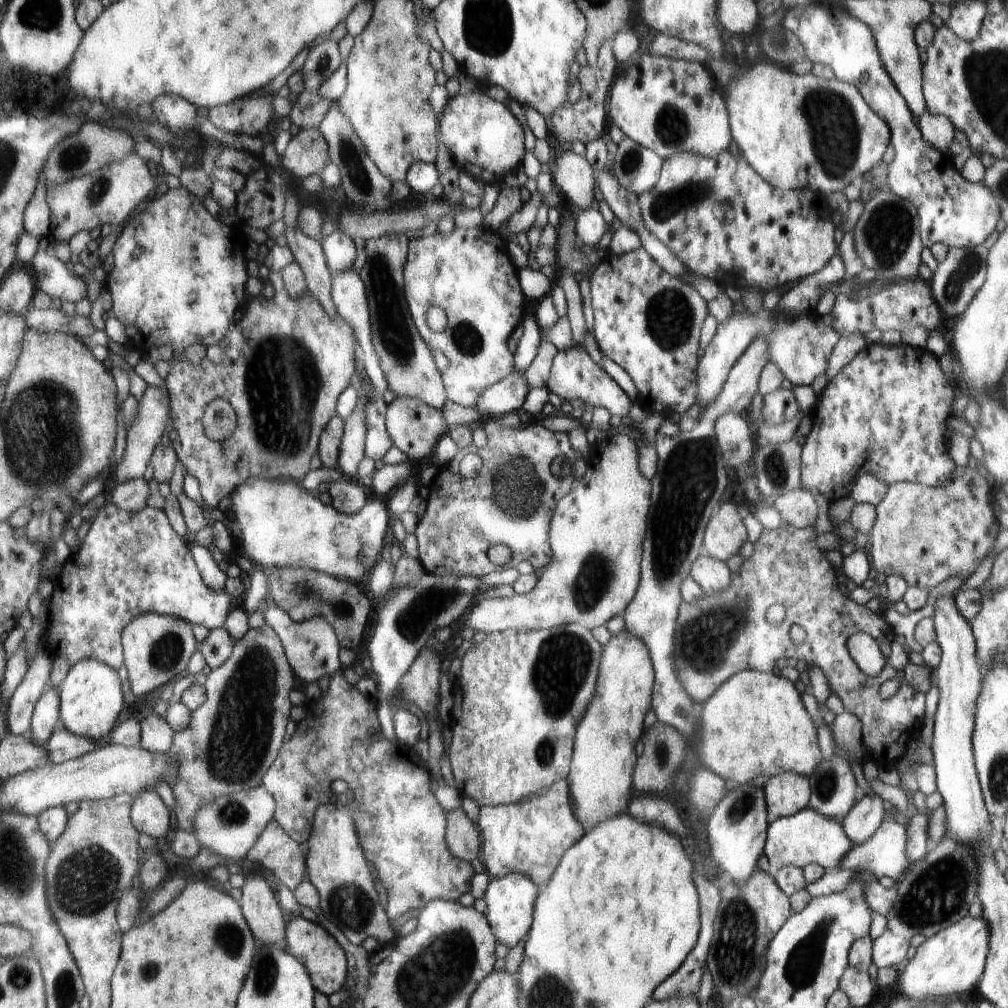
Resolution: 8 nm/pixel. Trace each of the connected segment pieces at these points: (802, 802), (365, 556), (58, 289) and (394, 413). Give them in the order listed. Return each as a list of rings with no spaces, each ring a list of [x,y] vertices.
[[[780,773],[769,778],[763,791],[764,799],[769,803],[769,818],[776,821],[777,818],[789,817],[808,808],[811,784],[802,775]]]
[[[260,478],[249,485],[239,484],[232,494],[232,511],[236,514],[240,524],[241,535],[239,543],[241,550],[251,560],[264,570],[273,568],[306,568],[321,570],[335,577],[347,578],[349,581],[362,578],[366,572],[371,572],[374,564],[378,562],[378,554],[384,546],[384,535],[388,528],[388,510],[384,502],[380,502],[377,496],[360,509],[357,513],[347,515],[337,511],[331,505],[322,503],[310,492],[297,486],[294,480]]]
[[[50,236],[40,240],[38,251],[31,265],[38,290],[50,293],[50,296],[60,298],[61,301],[75,304],[88,298],[90,281],[84,277],[82,280],[76,278],[68,270],[68,266],[50,252],[52,244]]]
[[[398,395],[390,403],[389,412],[386,413],[386,426],[389,427],[390,438],[393,438],[394,446],[404,452],[408,460],[413,463],[426,458],[436,446],[438,438],[446,432],[446,422],[442,418],[442,412],[428,403],[404,395]]]

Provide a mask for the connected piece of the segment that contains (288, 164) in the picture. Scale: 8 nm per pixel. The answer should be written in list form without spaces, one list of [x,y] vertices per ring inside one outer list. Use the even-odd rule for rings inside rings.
[[[301,129],[293,136],[280,158],[281,170],[303,178],[318,175],[328,164],[329,148],[319,129]]]

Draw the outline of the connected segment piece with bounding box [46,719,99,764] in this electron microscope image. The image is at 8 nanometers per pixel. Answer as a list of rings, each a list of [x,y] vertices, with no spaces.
[[[64,719],[58,721],[56,732],[47,744],[51,762],[62,764],[96,752],[96,741],[74,734],[67,728]]]

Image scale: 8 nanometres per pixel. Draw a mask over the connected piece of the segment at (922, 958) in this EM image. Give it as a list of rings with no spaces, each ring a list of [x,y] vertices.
[[[969,915],[961,918],[956,925],[942,929],[940,933],[934,934],[933,937],[927,939],[918,947],[914,958],[907,962],[906,967],[899,976],[897,987],[897,996],[906,996],[910,1000],[914,1000],[917,1004],[930,1004],[936,1002],[948,1002],[954,1000],[954,996],[960,996],[964,992],[968,992],[985,972],[984,962],[986,962],[986,954],[989,954],[989,923],[983,916],[977,919]]]

